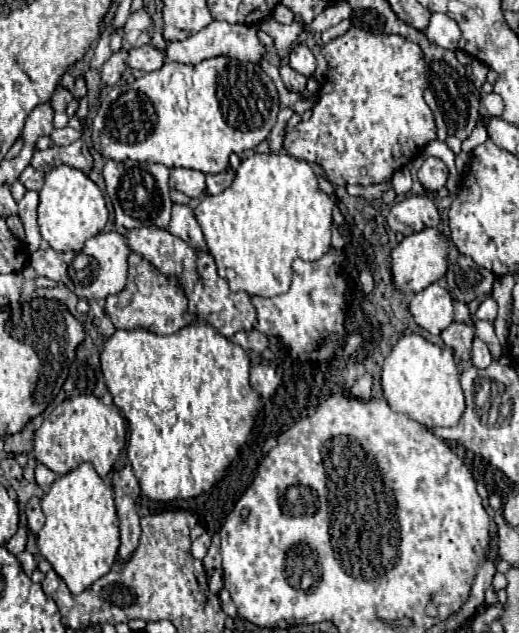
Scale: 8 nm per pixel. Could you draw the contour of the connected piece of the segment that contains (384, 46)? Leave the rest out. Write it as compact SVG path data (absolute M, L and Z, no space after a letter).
M352 26L344 36L326 42L322 54L328 62L326 82L316 106L312 108L310 120L298 124L286 134L286 152L298 160L320 164L326 170L328 180L338 186L390 182L396 170L416 158L430 140L436 140L434 116L424 100L428 82L420 46L396 34L372 34Z

